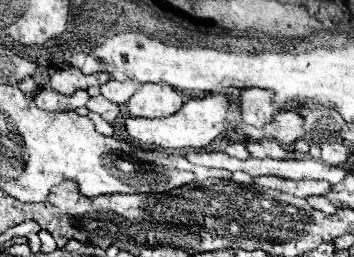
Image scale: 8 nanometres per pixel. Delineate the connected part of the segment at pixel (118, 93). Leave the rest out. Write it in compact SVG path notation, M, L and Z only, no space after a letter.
M107 81L105 85L101 85L101 93L107 97L107 99L111 99L113 103L117 103L117 105L123 105L123 103L127 103L129 99L131 99L131 95L135 93L135 89L137 89L139 85L137 83L121 83L121 81Z

